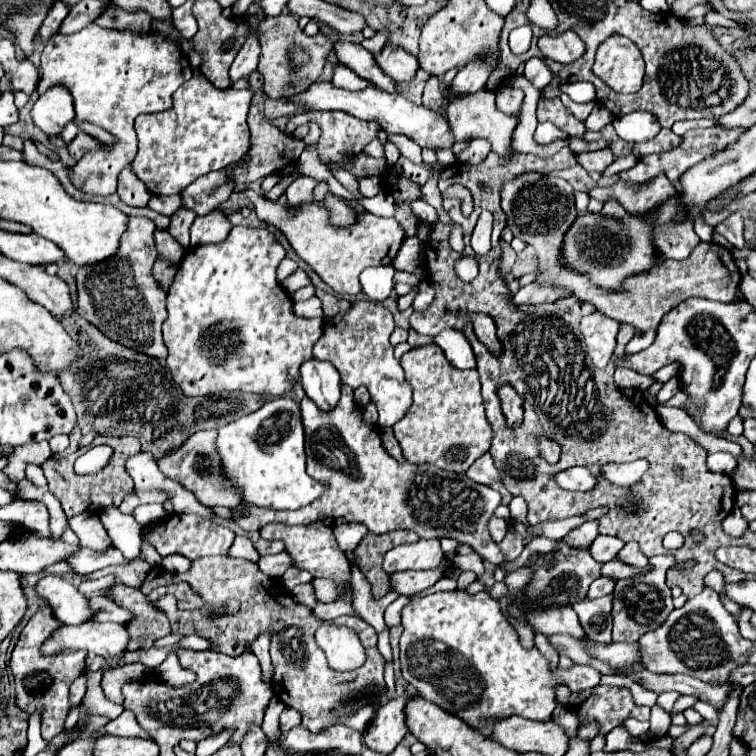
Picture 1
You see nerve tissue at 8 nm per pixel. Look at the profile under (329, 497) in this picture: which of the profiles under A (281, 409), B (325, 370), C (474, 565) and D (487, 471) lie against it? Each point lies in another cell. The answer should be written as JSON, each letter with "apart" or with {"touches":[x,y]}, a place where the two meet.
{"A":{"touches":[305,471]},"B":{"touches":[319,407]},"C":{"touches":[479,555]},"D":{"touches":[475,481]}}

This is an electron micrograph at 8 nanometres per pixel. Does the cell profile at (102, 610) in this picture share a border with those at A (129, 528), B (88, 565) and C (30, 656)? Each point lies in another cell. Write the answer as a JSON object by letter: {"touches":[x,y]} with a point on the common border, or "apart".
{"A":"apart","B":"apart","C":"apart"}

